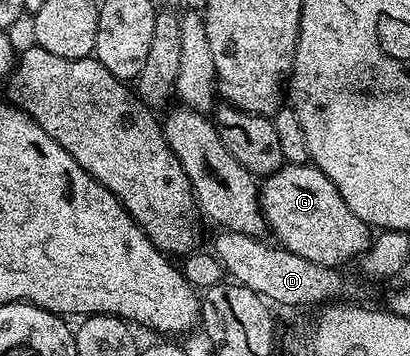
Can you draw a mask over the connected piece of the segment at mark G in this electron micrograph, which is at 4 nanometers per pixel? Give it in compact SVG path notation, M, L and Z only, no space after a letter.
M284 164L277 172L266 175L261 182L259 203L263 206L263 219L267 222L270 233L275 233L274 241L297 256L305 256L305 260L313 260L313 264L339 268L344 265L342 262L347 262L350 258L358 259L371 245L373 234L367 223L352 212L349 204L345 204L341 192L337 192L329 176L325 176L325 172L313 164Z

